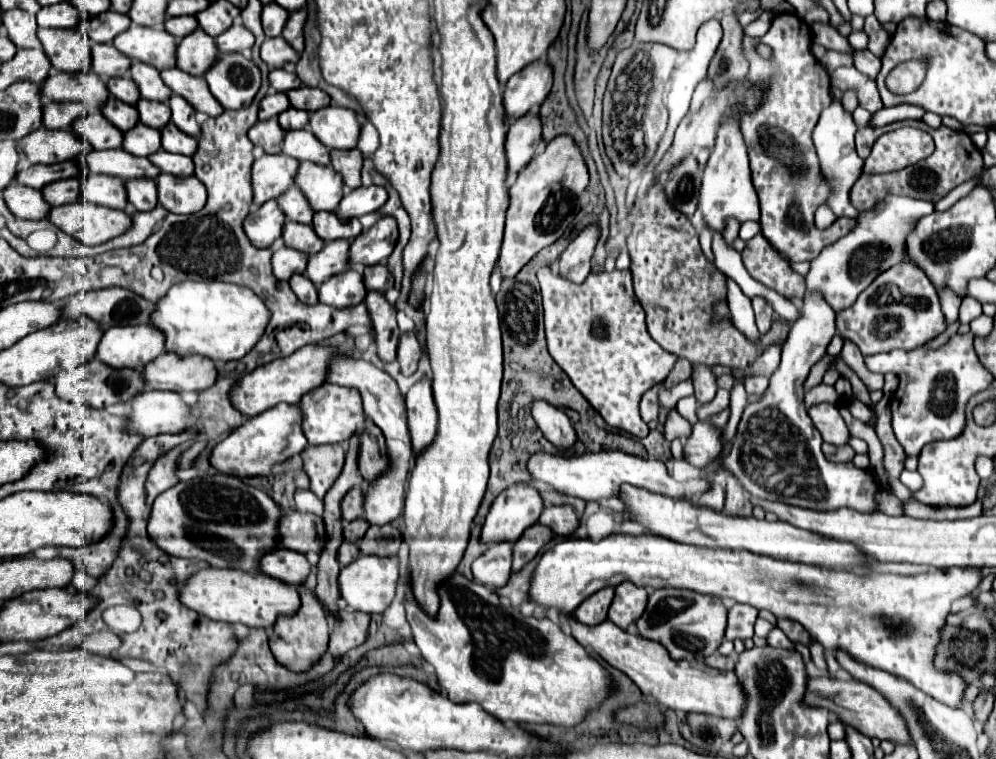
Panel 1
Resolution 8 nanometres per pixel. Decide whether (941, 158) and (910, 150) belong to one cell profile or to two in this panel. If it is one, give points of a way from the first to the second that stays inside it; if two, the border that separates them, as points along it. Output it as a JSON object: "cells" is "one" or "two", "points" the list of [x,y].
{"cells":"two","points":[[862,173],[882,174],[894,172],[928,158],[935,149],[933,137],[928,132],[917,128]]}

